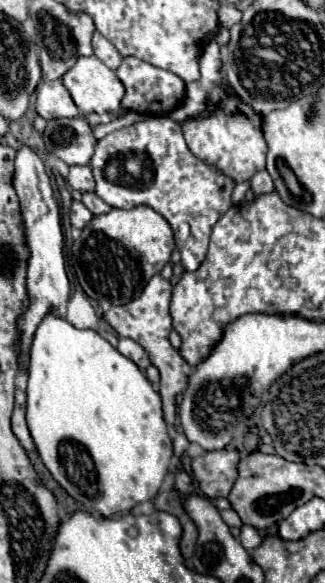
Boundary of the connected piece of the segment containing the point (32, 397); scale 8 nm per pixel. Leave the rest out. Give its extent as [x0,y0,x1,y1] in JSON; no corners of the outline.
[28,311,172,515]

